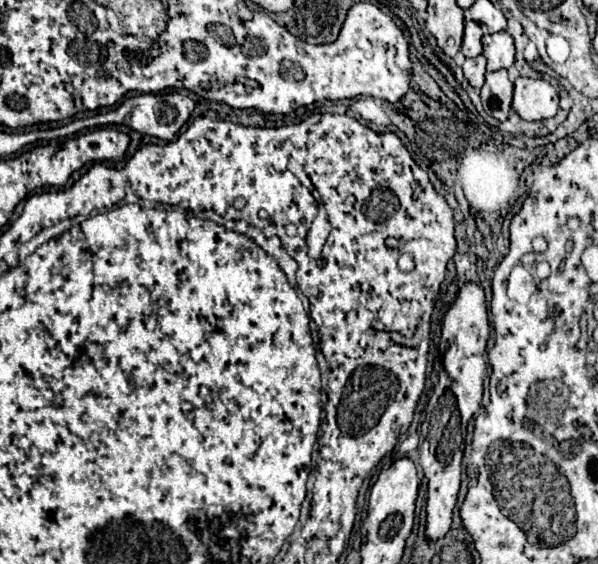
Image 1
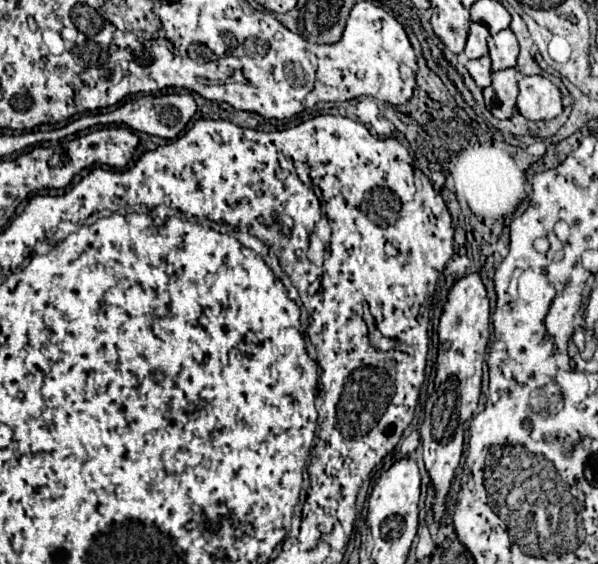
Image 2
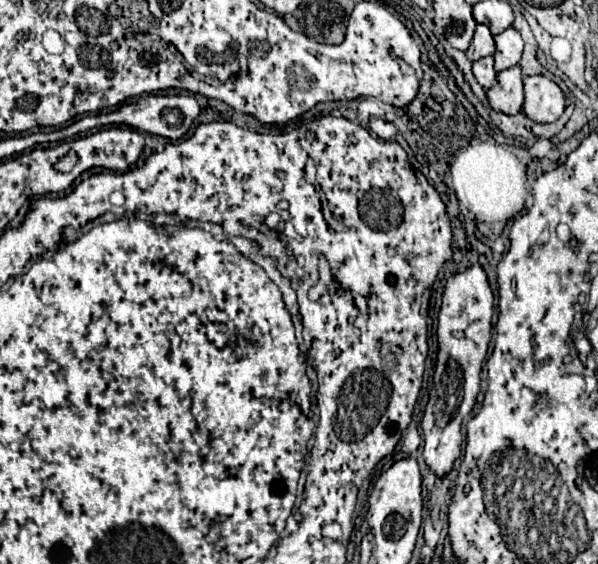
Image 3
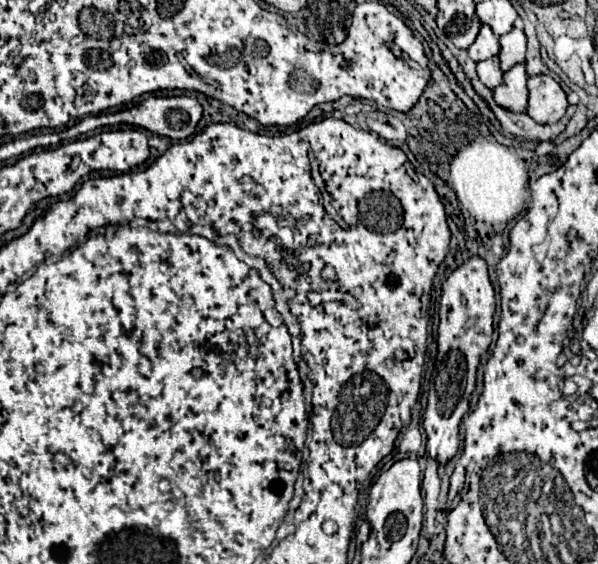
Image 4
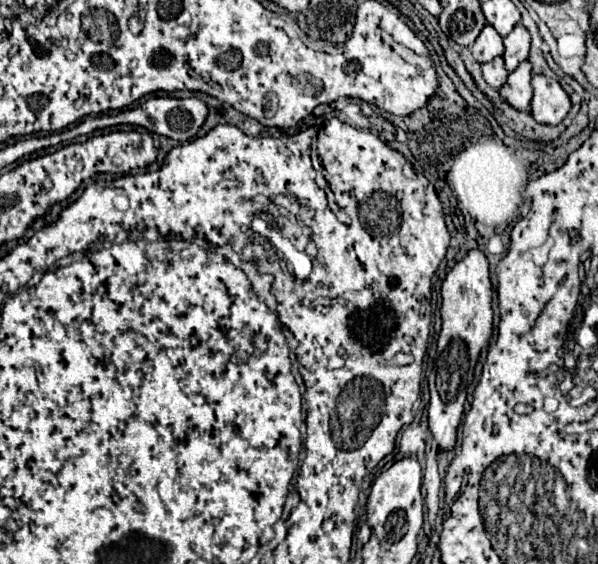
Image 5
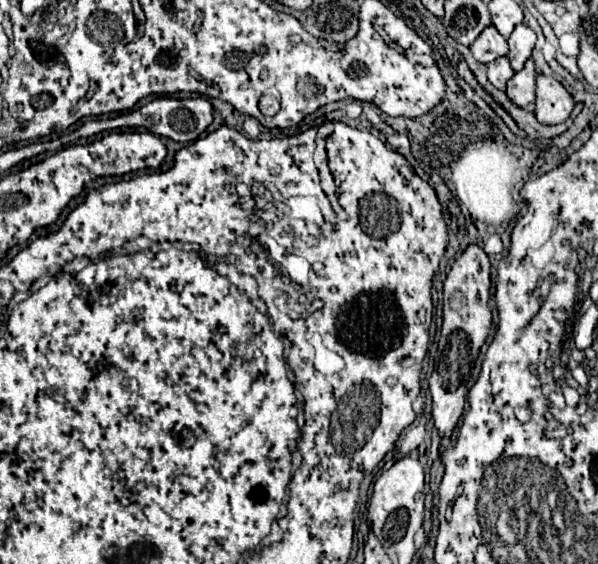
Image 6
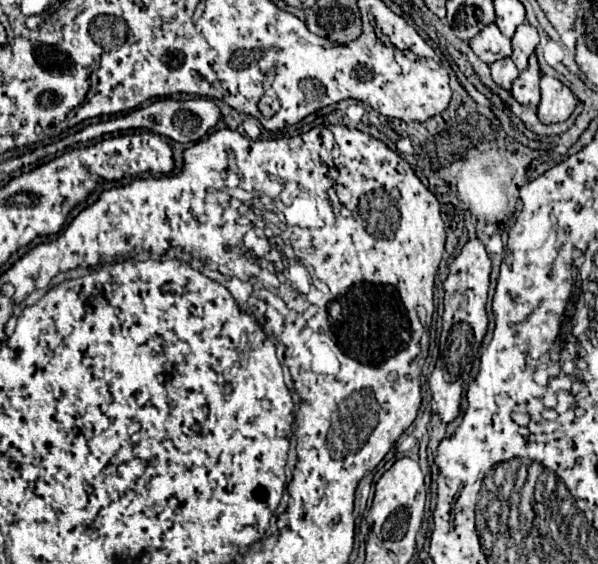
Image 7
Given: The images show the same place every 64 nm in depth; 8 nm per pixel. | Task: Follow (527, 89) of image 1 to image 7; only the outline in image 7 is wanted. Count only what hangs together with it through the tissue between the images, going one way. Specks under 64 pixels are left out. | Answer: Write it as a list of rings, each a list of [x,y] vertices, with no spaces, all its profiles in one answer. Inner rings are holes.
[[[542,76],[540,78],[540,104],[538,104],[538,118],[544,124],[564,122],[576,108],[578,100],[570,92],[568,86],[564,86],[554,76]]]

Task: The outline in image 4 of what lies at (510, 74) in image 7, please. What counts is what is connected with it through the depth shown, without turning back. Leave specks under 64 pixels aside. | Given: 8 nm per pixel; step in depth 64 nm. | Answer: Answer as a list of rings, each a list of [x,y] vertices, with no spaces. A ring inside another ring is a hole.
[[[498,58],[478,62],[478,64],[476,64],[476,72],[478,72],[480,82],[482,82],[484,86],[488,86],[490,90],[496,88],[496,84],[500,84],[500,80],[502,80],[502,70],[500,70]]]

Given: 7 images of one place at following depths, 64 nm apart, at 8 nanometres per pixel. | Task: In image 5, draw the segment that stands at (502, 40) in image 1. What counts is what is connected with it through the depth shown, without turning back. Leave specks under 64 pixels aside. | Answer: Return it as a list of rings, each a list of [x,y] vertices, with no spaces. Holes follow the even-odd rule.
[[[514,26],[514,30],[504,38],[504,66],[512,72],[522,60],[528,58],[530,50],[530,34],[524,26]]]

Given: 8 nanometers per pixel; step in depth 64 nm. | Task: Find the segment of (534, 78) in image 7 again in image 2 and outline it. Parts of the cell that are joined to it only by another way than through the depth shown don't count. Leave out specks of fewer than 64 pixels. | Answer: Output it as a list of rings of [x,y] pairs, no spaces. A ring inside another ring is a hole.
[[[512,68],[492,72],[492,84],[484,88],[484,104],[492,112],[494,118],[504,120],[510,118],[516,110],[518,98],[518,82],[516,72]]]

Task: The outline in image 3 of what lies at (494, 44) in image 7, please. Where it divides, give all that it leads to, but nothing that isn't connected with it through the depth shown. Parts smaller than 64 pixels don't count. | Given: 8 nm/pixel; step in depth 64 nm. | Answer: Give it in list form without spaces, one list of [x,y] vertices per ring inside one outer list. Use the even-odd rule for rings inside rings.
[[[478,24],[476,26],[476,32],[474,32],[474,38],[466,50],[466,56],[470,60],[480,60],[484,56],[490,56],[494,52],[494,36],[490,34],[488,26],[486,24]]]

